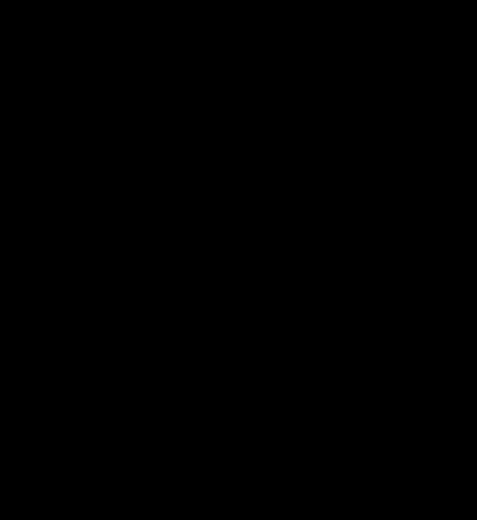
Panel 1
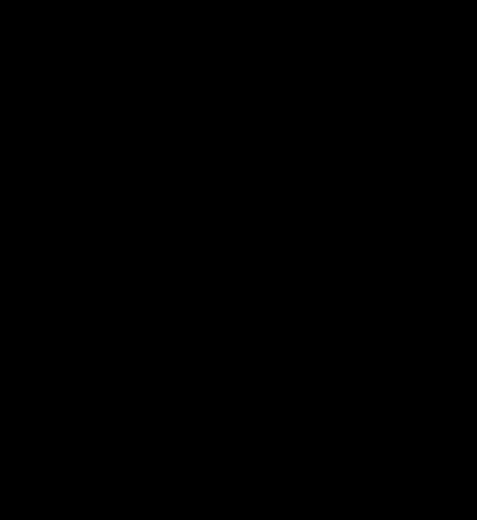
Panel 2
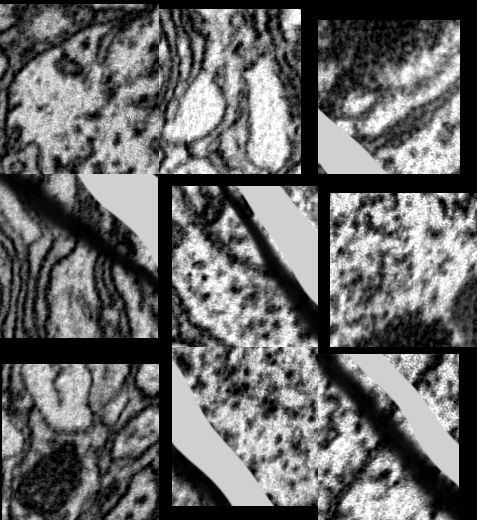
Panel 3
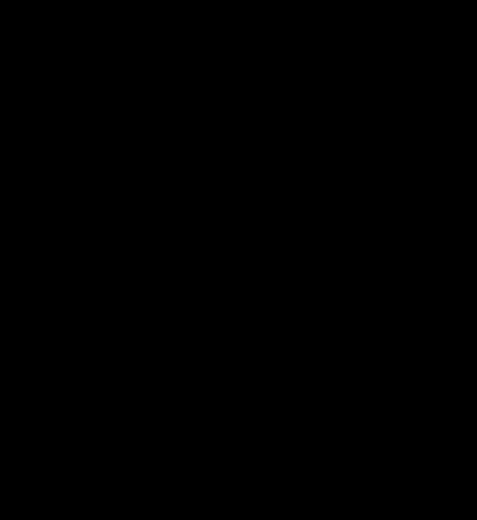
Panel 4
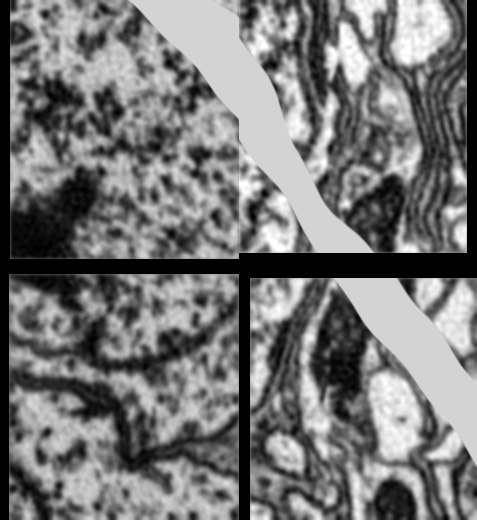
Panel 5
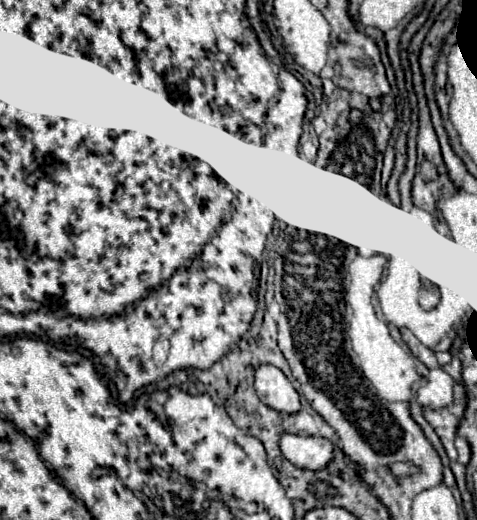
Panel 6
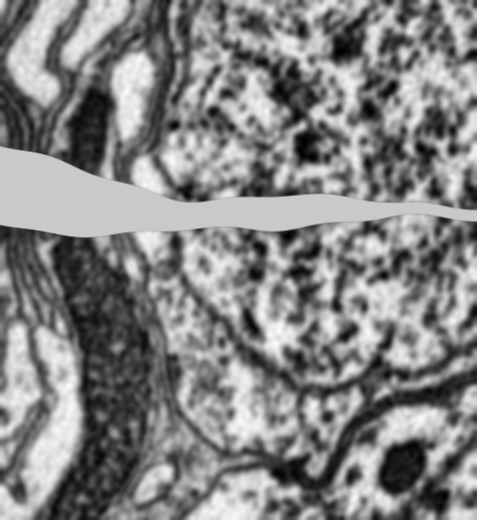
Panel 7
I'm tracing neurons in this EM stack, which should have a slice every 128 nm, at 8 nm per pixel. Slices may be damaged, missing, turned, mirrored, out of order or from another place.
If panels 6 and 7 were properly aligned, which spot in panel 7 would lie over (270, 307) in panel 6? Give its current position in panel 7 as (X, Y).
(160, 386)

